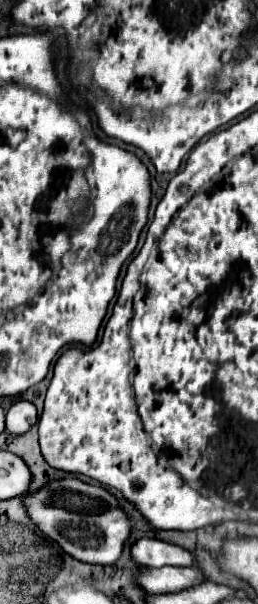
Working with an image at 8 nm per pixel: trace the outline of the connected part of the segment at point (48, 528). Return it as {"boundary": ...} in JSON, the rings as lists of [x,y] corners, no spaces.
{"boundary":[[[76,477],[50,481],[44,489],[40,489],[38,493],[26,497],[26,507],[28,507],[28,517],[42,529],[42,533],[48,539],[58,543],[68,555],[72,555],[72,557],[76,557],[78,561],[84,561],[84,563],[114,565],[120,559],[126,543],[130,541],[132,519],[120,507],[120,501],[112,493],[108,493],[104,487],[88,485],[88,483],[84,483],[84,481],[76,479]]]}

